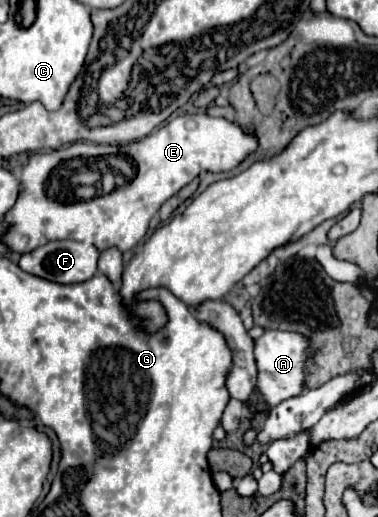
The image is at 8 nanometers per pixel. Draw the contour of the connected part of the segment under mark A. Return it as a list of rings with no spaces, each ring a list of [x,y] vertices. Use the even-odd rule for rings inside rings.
[[[267,330],[261,338],[255,340],[255,360],[257,360],[257,388],[267,404],[265,410],[259,410],[251,416],[251,426],[243,436],[245,446],[251,446],[257,436],[257,426],[265,418],[265,412],[277,406],[281,400],[289,396],[297,396],[303,392],[305,384],[305,362],[311,356],[311,338],[301,332],[285,332],[285,330]]]

